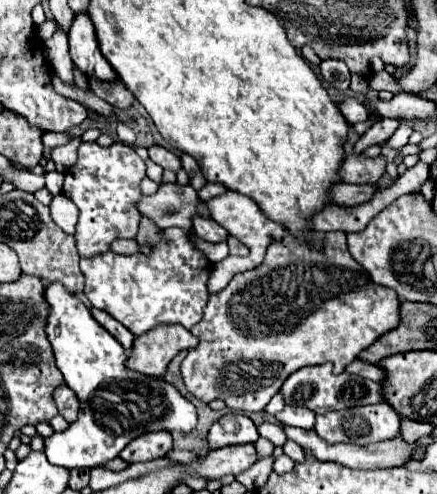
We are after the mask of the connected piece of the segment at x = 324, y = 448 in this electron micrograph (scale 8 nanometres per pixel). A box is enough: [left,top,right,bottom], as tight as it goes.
[283,424,413,468]

